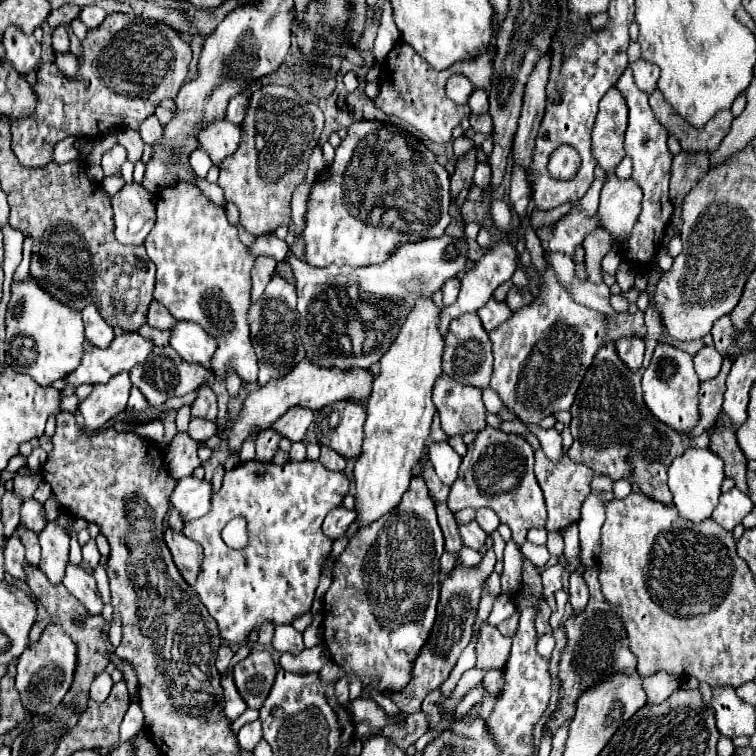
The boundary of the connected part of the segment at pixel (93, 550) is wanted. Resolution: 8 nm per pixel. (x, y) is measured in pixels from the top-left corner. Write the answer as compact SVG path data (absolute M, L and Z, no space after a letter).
M90 540L86 546L82 546L82 556L84 556L84 564L88 564L90 568L96 568L98 566L100 552L98 552L94 540Z

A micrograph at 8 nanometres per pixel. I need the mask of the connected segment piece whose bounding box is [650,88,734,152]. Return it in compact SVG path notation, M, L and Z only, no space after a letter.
M658 88L650 94L650 106L652 106L656 118L662 122L662 126L680 140L680 146L684 150L714 152L720 146L720 142L724 140L724 136L728 134L730 124L734 120L732 110L724 108L700 130L694 126L688 126L688 122L684 122L684 118L680 118L672 110L672 106L668 106L668 102L664 102L664 96L660 94Z

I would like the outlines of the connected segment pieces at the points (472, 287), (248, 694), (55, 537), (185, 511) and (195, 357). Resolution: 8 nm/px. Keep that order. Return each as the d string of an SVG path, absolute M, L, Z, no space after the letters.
M504 242L494 244L470 270L466 270L466 274L462 278L462 290L460 290L458 300L452 306L448 306L448 308L442 310L442 318L440 318L440 330L442 330L442 334L446 334L448 324L450 324L452 318L458 318L458 316L468 314L468 312L476 312L480 306L484 306L492 298L492 292L502 282L506 282L506 280L512 278L514 270L516 270L516 250L514 250L514 246L512 244L504 244Z
M252 650L234 666L234 682L250 708L260 708L276 676L276 664L266 650Z
M48 522L46 528L40 532L40 546L42 546L42 560L38 568L48 576L50 582L56 584L62 582L70 550L68 532L56 522Z
M188 476L178 480L168 502L170 502L170 508L178 510L182 520L188 522L204 516L210 510L210 494L212 494L210 482Z
M176 322L176 326L172 328L170 344L184 360L210 368L210 358L216 350L216 342L196 322Z

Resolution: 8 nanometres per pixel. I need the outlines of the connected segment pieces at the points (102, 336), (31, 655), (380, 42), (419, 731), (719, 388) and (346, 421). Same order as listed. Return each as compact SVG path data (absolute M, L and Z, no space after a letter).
M86 306L82 310L84 314L84 326L86 326L86 338L100 348L110 346L112 338L114 338L114 330L110 324L106 324L106 320L100 316L100 310L96 310L96 306Z
M56 624L46 626L40 640L28 646L16 664L18 668L16 688L20 692L22 704L32 714L48 714L50 710L54 710L72 684L74 666L76 666L76 646L70 640L70 636Z
M386 2L382 8L382 16L380 16L378 36L374 40L374 58L378 62L384 62L386 54L392 50L392 46L398 38L400 38L400 32L394 24L394 18L392 18L392 6L390 6L390 2Z
M416 712L416 714L406 716L404 722L400 722L400 724L384 726L382 734L386 738L390 738L396 746L406 750L426 732L426 728L428 728L428 724L426 724L426 718L424 718L424 712Z
M726 356L720 374L712 380L700 384L700 394L698 394L700 396L700 420L686 434L690 440L700 436L702 432L708 432L714 426L716 416L722 410L722 400L724 400L724 390L726 390L726 376L730 372L730 366L732 366L732 360Z
M334 402L316 412L316 436L320 444L330 444L346 458L358 458L364 442L366 408L358 402Z

